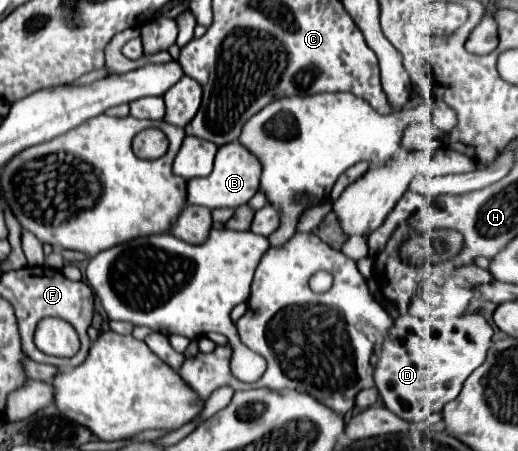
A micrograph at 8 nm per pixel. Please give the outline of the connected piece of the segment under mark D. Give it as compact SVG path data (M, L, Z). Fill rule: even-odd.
M401 314L389 328L375 366L375 386L385 408L409 424L425 422L429 414L441 412L447 402L459 396L469 374L485 362L491 336L493 328L479 314L435 320L433 326L425 326L421 318L411 314Z

